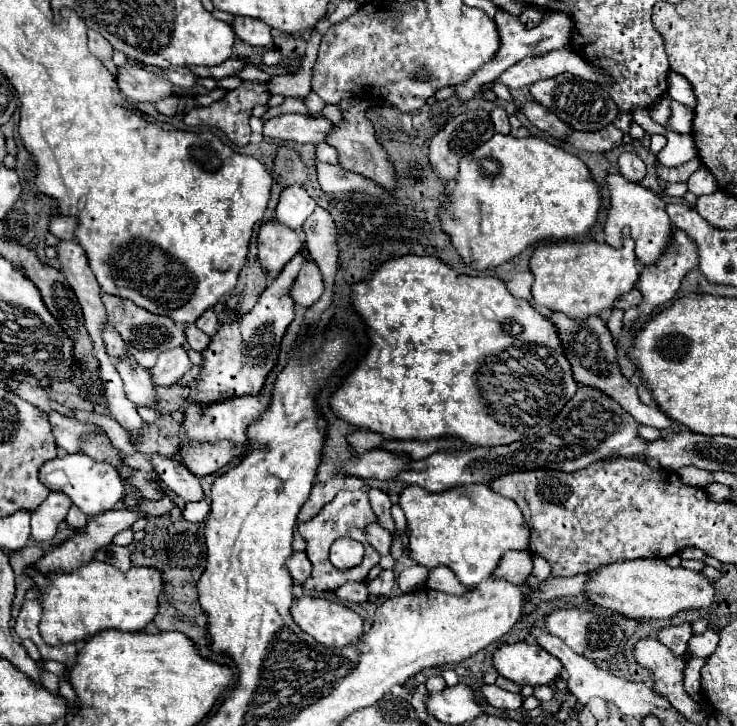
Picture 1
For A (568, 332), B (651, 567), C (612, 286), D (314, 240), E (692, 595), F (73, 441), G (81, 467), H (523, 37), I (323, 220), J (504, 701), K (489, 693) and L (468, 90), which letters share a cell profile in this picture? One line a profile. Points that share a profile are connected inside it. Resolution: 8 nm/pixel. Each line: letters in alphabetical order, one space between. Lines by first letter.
A
B E
C
D I
F
G
H L
J K

